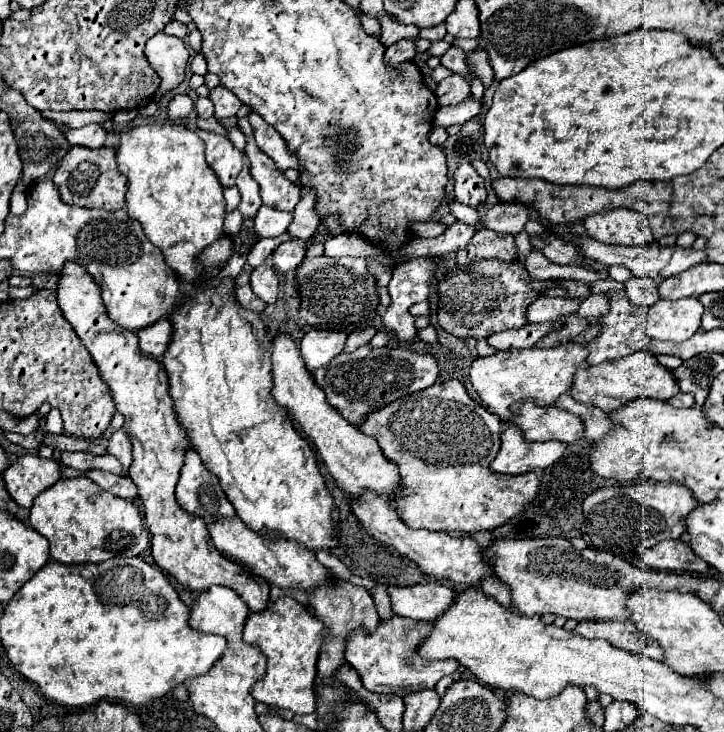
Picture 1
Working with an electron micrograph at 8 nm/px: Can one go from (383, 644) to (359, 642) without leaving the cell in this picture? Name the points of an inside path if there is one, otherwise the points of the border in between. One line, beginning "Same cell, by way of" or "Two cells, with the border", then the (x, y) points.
Same cell, by way of (360, 643)

